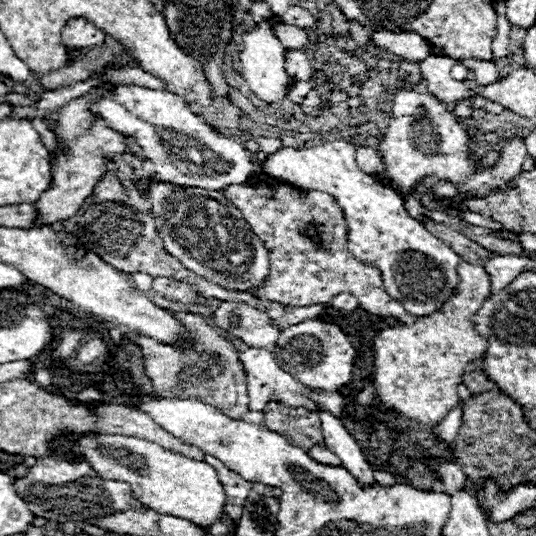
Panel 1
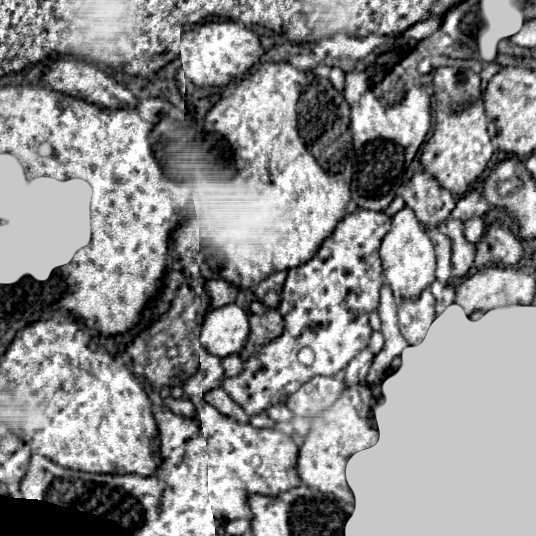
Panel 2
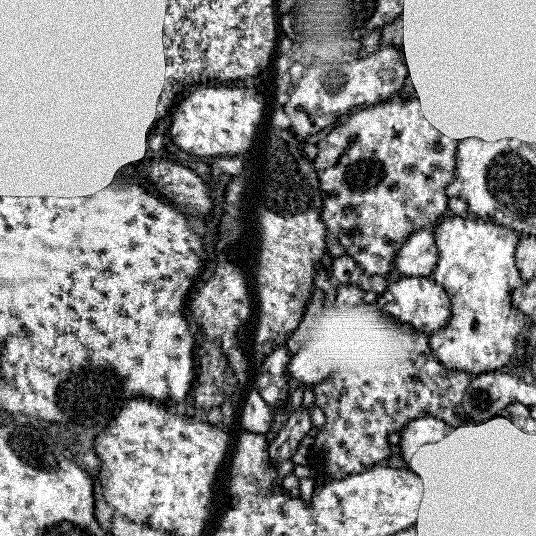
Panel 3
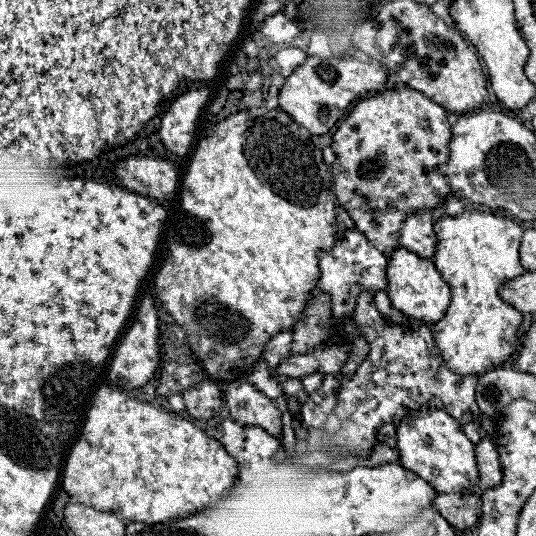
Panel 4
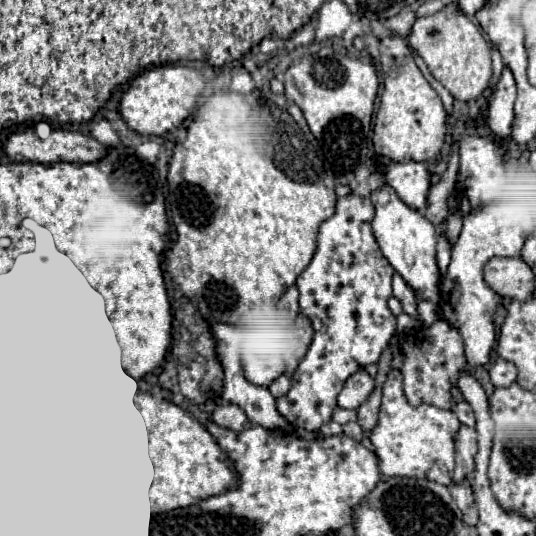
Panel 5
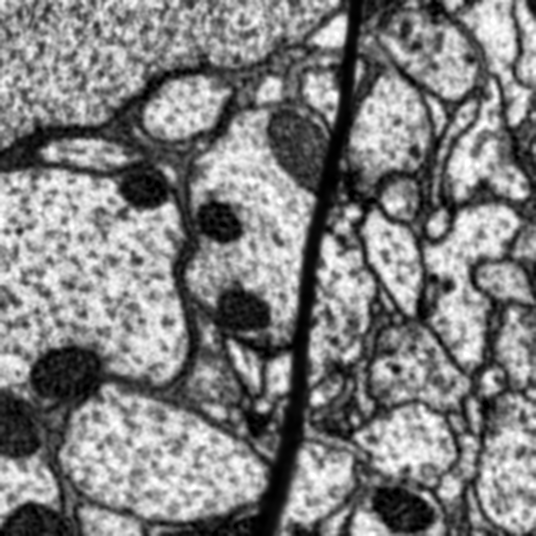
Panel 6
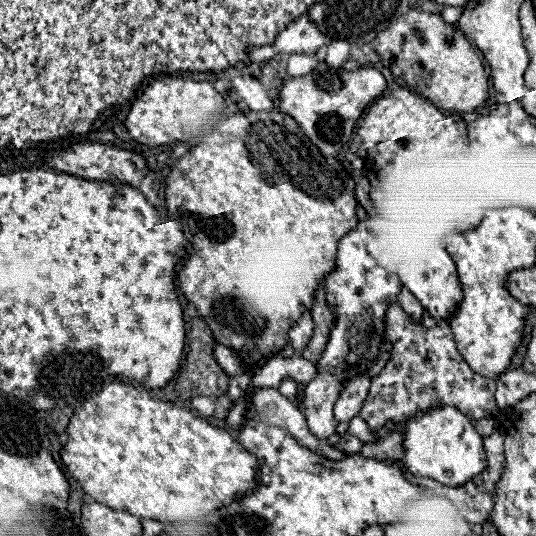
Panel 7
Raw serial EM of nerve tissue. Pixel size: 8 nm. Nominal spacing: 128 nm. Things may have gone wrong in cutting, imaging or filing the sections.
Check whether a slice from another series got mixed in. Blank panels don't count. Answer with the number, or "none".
1

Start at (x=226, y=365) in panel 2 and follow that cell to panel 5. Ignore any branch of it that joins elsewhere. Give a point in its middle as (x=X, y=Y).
(x=280, y=386)

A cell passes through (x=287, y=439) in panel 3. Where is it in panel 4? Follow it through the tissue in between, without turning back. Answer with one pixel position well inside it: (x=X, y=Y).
(x=321, y=404)

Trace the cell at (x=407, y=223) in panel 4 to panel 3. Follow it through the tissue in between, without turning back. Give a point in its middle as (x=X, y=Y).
(x=418, y=256)

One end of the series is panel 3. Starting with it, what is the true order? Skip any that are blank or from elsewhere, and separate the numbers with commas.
3, 4, 7, 6, 5, 2

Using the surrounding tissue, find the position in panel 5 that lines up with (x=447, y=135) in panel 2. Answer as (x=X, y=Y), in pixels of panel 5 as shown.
(x=398, y=96)

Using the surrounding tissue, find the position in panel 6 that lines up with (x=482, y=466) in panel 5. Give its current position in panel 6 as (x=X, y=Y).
(x=474, y=464)

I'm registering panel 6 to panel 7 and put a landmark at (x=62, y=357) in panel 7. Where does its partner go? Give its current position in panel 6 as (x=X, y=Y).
(x=62, y=362)

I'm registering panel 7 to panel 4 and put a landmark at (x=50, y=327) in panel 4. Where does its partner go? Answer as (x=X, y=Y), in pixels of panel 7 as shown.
(x=49, y=319)

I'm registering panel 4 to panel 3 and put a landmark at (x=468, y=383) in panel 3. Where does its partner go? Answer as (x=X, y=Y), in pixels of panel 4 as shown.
(x=476, y=381)

